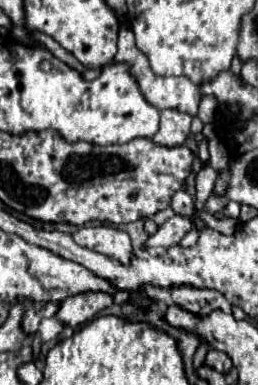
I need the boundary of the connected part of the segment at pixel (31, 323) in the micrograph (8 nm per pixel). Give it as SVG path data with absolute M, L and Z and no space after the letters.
M29 303L25 309L25 319L23 319L23 329L31 337L37 331L37 325L41 317L53 317L59 311L59 303Z

